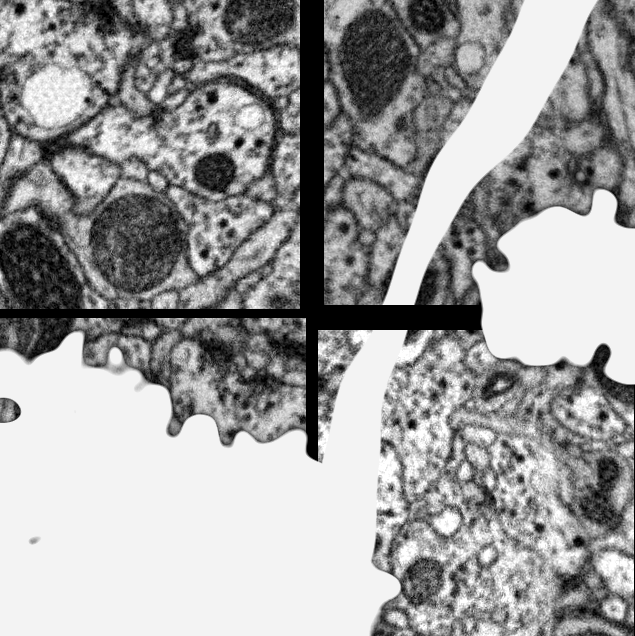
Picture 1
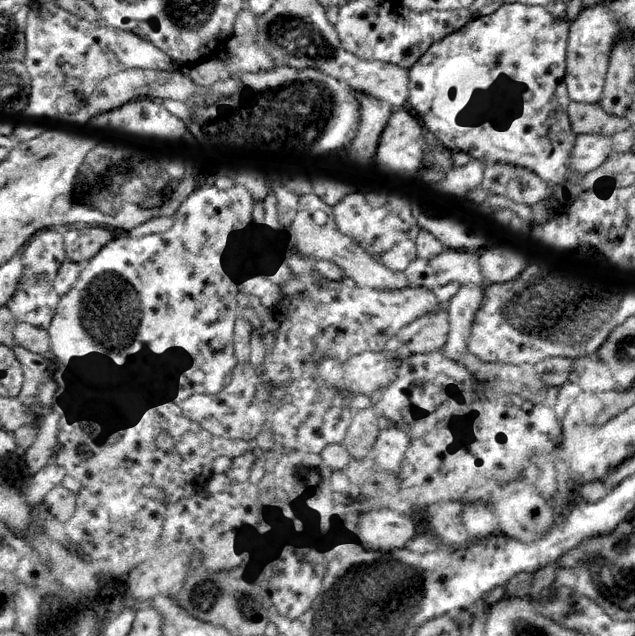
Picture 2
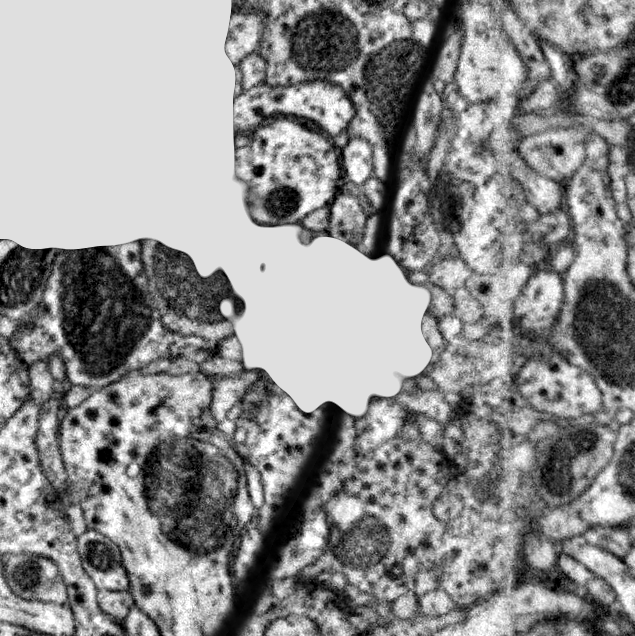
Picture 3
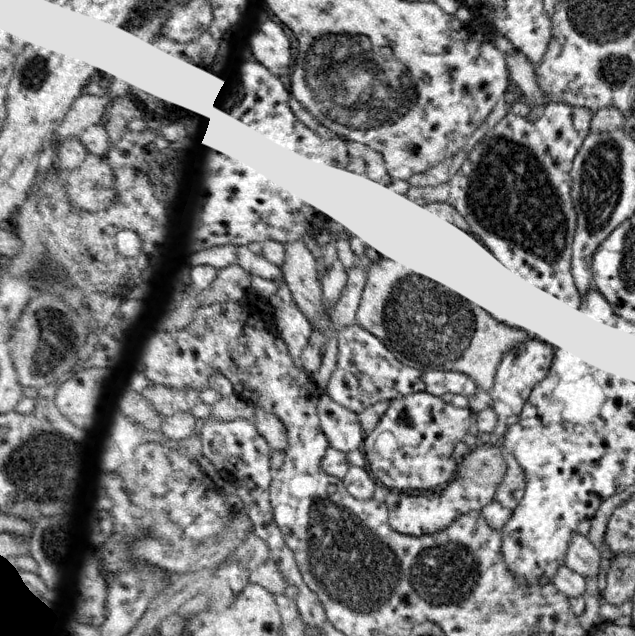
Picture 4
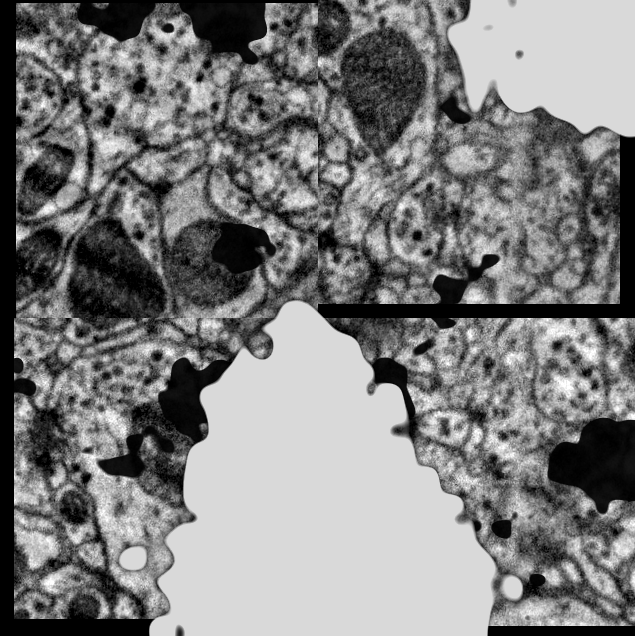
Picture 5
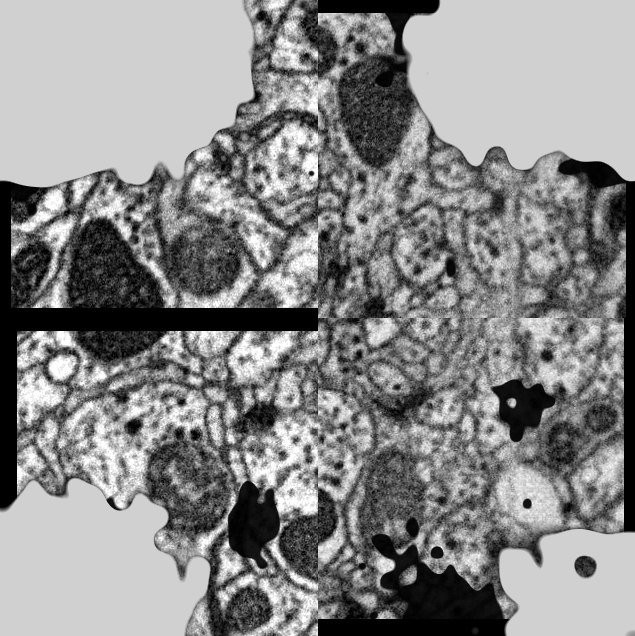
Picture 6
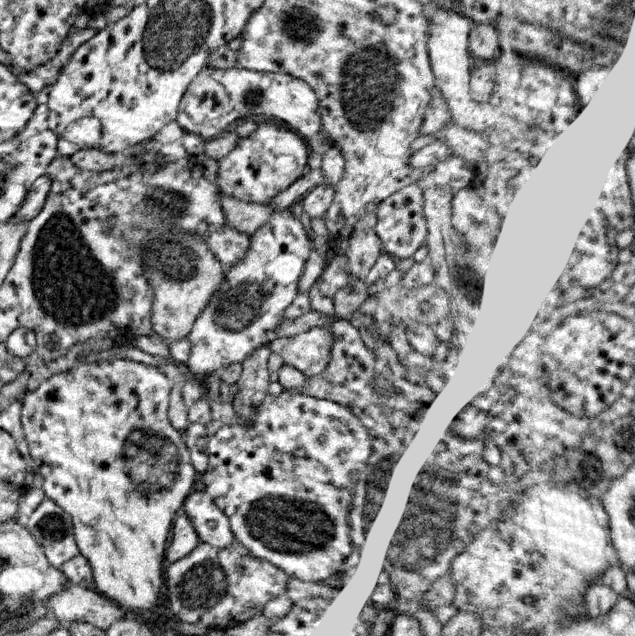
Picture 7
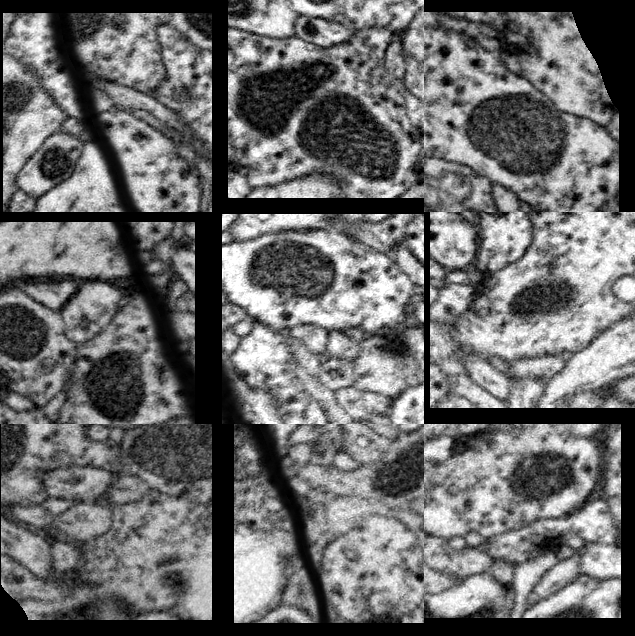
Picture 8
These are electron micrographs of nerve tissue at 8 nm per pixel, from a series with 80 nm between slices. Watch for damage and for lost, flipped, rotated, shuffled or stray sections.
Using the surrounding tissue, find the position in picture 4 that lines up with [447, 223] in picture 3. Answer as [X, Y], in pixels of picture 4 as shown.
[203, 472]

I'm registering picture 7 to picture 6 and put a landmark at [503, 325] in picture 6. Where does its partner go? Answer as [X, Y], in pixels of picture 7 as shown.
[529, 351]

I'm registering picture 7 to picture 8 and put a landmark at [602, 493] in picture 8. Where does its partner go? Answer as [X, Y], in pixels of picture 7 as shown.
[579, 80]

